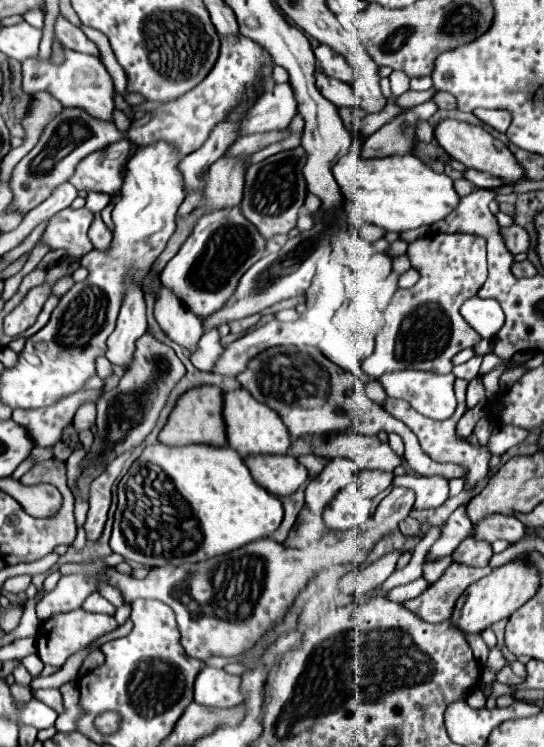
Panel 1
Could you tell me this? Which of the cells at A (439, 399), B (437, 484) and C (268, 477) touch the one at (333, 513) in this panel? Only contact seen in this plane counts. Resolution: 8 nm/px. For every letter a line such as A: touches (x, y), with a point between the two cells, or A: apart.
A: apart
B: apart
C: apart

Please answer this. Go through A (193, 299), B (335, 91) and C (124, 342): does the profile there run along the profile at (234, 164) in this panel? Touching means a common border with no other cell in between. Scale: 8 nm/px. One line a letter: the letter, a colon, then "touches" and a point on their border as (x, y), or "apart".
A: touches (221, 209)
B: apart
C: apart

